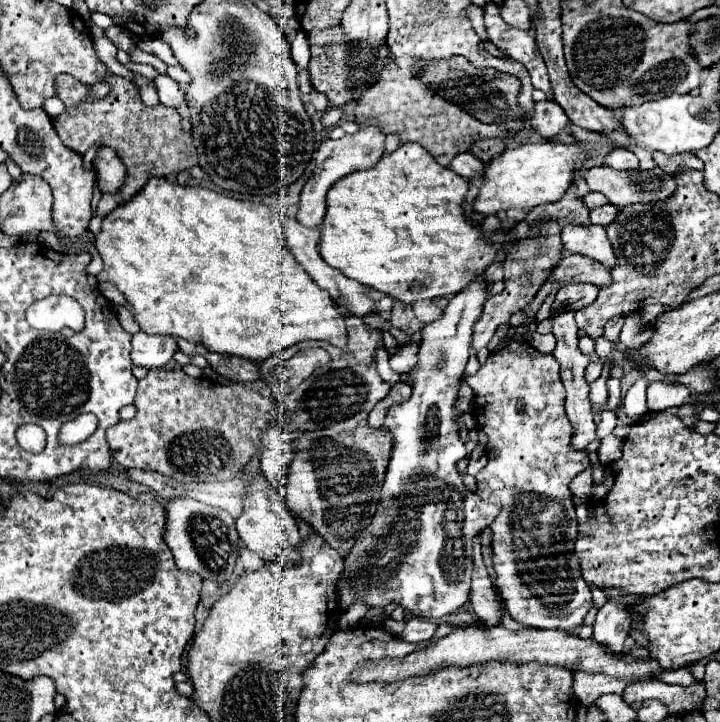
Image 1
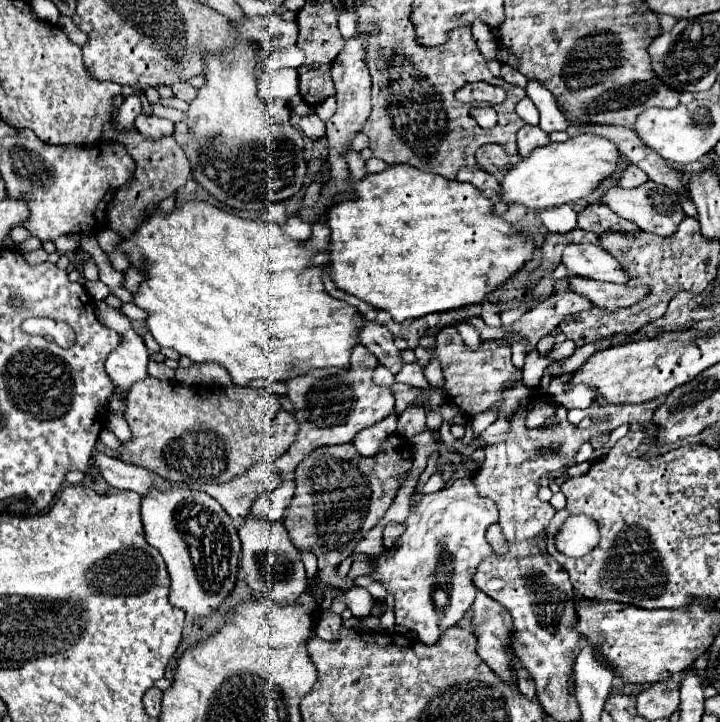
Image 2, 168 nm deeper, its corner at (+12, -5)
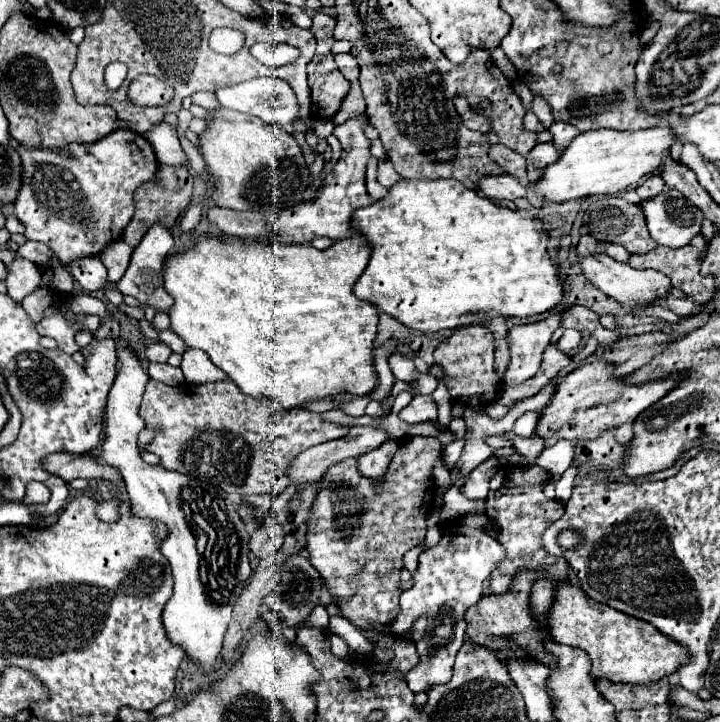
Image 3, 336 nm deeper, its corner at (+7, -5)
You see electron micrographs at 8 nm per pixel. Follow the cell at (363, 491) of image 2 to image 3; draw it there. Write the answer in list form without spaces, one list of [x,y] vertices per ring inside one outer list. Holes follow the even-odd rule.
[[[409,437],[405,439],[405,443],[399,445],[387,473],[383,475],[381,481],[375,481],[375,479],[369,479],[365,475],[359,473],[357,469],[357,459],[345,459],[341,463],[335,463],[333,467],[329,467],[325,471],[325,475],[321,477],[321,489],[319,493],[315,495],[315,501],[311,505],[311,517],[307,521],[307,553],[309,553],[309,561],[311,565],[321,573],[323,581],[327,583],[327,587],[331,589],[333,597],[337,599],[337,605],[341,607],[341,613],[345,619],[349,619],[355,627],[361,627],[361,629],[367,629],[371,631],[371,635],[375,635],[375,631],[369,627],[369,621],[373,623],[391,623],[395,617],[397,617],[397,611],[399,611],[399,595],[401,595],[401,589],[399,589],[399,569],[403,567],[403,553],[409,551],[411,547],[415,547],[417,543],[421,543],[425,539],[425,519],[427,519],[427,513],[429,513],[429,507],[431,507],[431,491],[433,491],[433,477],[431,477],[431,469],[435,465],[435,459],[437,455],[441,453],[443,445],[435,439],[435,437]]]

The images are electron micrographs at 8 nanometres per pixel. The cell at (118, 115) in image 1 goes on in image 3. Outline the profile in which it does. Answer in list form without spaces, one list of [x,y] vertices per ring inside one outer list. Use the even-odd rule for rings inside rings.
[[[159,163],[155,179],[149,181],[149,183],[143,183],[135,191],[135,197],[133,197],[135,215],[129,221],[129,225],[125,227],[125,231],[123,231],[123,241],[133,245],[133,247],[137,247],[151,225],[163,223],[165,227],[173,227],[173,223],[177,221],[181,211],[185,211],[185,207],[191,201],[191,189],[193,189],[193,175],[191,175],[191,171],[185,165],[175,167],[175,165]]]

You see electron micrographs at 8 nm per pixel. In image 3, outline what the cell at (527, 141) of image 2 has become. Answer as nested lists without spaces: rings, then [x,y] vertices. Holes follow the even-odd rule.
[[[537,143],[527,155],[527,179],[529,183],[533,183],[533,179],[537,179],[537,175],[541,175],[541,167],[547,167],[549,163],[557,161],[557,149],[551,143]]]

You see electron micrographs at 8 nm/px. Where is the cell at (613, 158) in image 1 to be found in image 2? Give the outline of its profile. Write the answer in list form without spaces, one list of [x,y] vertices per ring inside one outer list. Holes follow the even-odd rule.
[[[628,165],[628,169],[622,173],[622,179],[620,179],[620,187],[624,189],[632,189],[632,187],[640,187],[642,183],[648,181],[648,175],[638,169],[636,165]]]

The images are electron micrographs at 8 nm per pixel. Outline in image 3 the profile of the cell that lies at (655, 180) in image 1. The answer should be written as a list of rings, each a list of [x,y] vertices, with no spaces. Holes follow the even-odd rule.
[[[665,187],[663,193],[641,201],[639,207],[645,213],[649,233],[657,245],[683,247],[701,231],[703,213],[679,191],[669,187]]]

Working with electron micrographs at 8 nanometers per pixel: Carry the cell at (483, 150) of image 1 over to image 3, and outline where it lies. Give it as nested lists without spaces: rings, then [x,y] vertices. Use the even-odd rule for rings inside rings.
[[[493,145],[489,149],[489,157],[499,165],[503,167],[505,173],[517,177],[517,179],[523,179],[525,177],[525,157],[515,153],[513,149],[505,147],[505,145]]]

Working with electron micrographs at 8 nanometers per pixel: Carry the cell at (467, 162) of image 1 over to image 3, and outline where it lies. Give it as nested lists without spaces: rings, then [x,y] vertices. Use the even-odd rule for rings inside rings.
[[[503,173],[503,175],[487,175],[479,179],[479,191],[489,199],[517,199],[527,197],[527,187],[521,185],[519,179]]]

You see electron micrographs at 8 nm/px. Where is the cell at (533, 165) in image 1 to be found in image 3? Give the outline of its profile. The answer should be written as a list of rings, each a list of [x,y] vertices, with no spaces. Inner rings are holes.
[[[651,127],[643,131],[585,131],[577,135],[559,159],[543,169],[541,179],[529,187],[543,201],[553,203],[587,195],[611,195],[637,183],[643,175],[653,173],[661,165],[663,157],[669,155],[669,147],[675,141],[677,139],[669,135],[669,127]]]

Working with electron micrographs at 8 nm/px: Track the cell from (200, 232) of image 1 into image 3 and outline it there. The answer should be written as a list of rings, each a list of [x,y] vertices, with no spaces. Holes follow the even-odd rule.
[[[213,235],[197,237],[197,239],[193,239],[191,247],[187,247],[185,251],[179,251],[175,255],[169,255],[163,265],[165,289],[175,299],[175,303],[167,309],[167,315],[171,317],[171,331],[177,333],[185,341],[185,345],[205,351],[211,357],[211,361],[217,367],[221,367],[245,395],[251,395],[251,397],[267,395],[285,409],[299,407],[303,401],[315,401],[321,397],[337,395],[341,391],[349,391],[353,395],[369,395],[377,385],[377,373],[375,373],[373,357],[371,357],[373,341],[377,337],[377,307],[373,307],[371,303],[353,295],[353,283],[355,283],[357,275],[361,275],[361,271],[365,269],[367,261],[369,261],[369,247],[365,247],[365,243],[361,243],[361,239],[357,239],[357,235],[353,235],[349,239],[341,239],[325,251],[315,249],[311,243],[271,245],[271,243],[243,239],[243,237],[233,237],[233,243],[225,243],[223,239],[217,239]]]

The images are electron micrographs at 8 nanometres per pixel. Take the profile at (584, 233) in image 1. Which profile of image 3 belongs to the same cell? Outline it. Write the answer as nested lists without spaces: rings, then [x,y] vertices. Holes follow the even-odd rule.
[[[595,253],[595,255],[587,255],[579,259],[579,267],[583,271],[583,275],[603,293],[607,293],[609,297],[613,297],[617,303],[621,305],[629,305],[631,309],[639,309],[639,307],[647,307],[655,297],[661,297],[669,291],[671,283],[669,279],[655,271],[655,269],[633,269],[629,263],[619,263],[609,255],[603,253]]]

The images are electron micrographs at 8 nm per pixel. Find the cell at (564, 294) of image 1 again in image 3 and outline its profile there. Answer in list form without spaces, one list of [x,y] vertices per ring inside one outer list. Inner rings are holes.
[[[553,313],[547,319],[529,325],[513,325],[507,331],[511,363],[505,371],[505,387],[519,385],[539,371],[545,347],[551,343],[555,329],[561,325],[563,313]]]

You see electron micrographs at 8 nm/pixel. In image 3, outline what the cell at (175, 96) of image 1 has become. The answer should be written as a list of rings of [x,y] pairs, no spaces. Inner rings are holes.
[[[165,121],[155,123],[143,137],[151,143],[157,161],[169,165],[189,165],[177,139],[177,125],[169,125]]]

